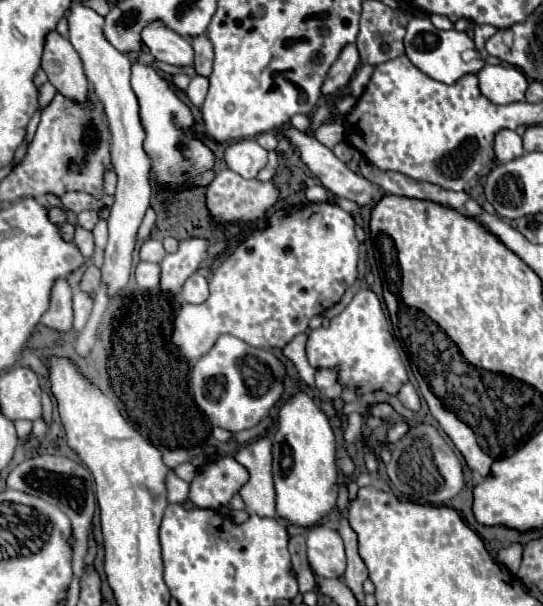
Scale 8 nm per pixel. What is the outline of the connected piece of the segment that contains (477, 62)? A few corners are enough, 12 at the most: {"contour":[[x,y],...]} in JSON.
{"contour":[[429,17],[407,25],[405,53],[429,77],[453,85],[485,61],[463,31],[441,31]]}

